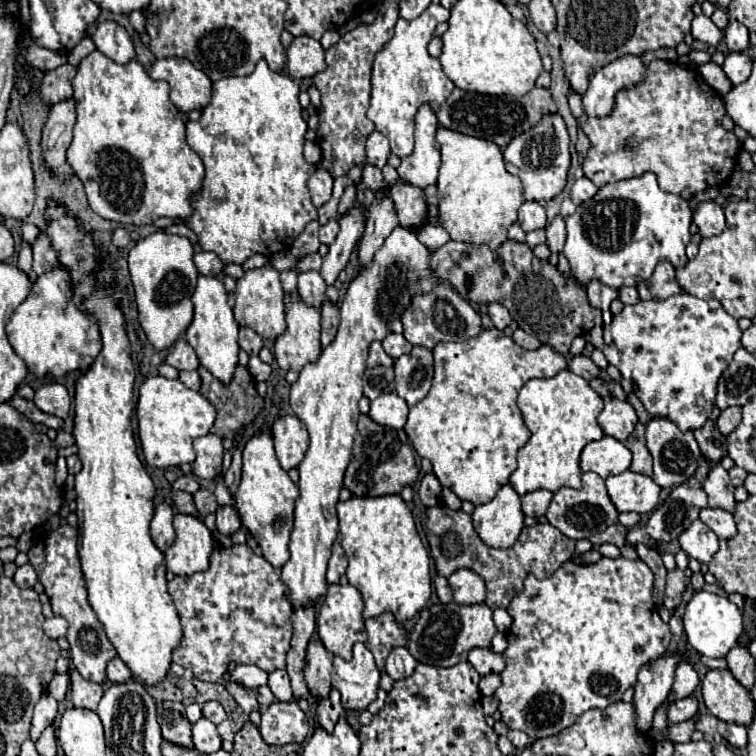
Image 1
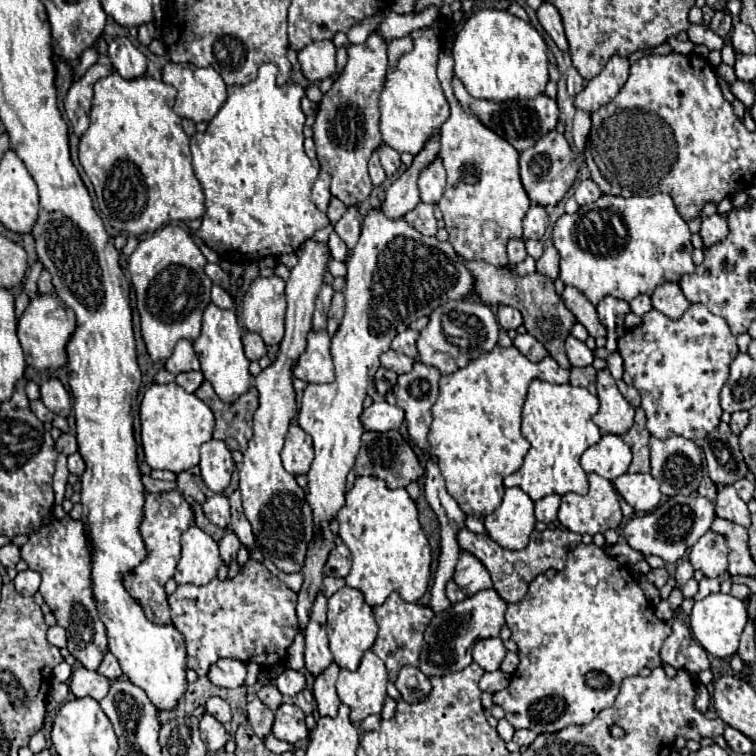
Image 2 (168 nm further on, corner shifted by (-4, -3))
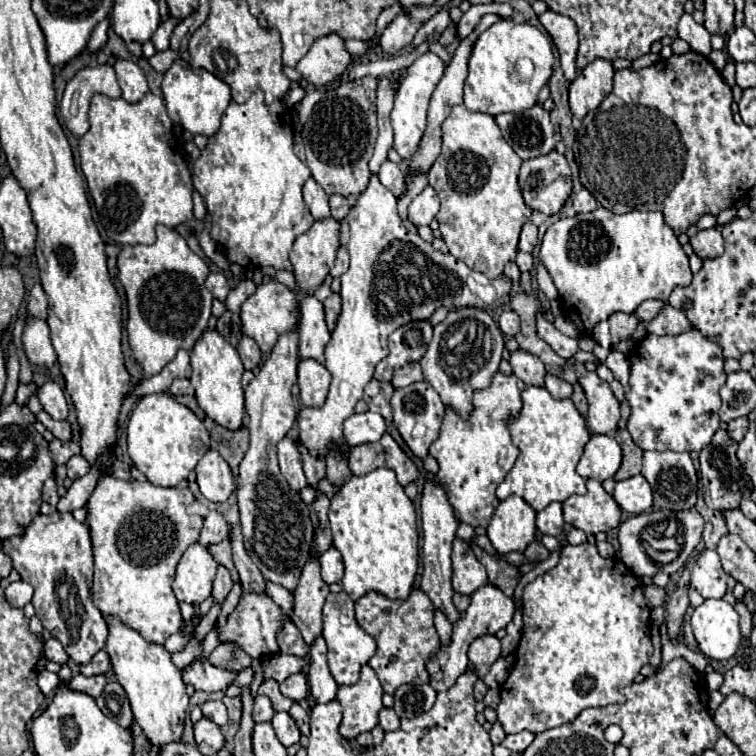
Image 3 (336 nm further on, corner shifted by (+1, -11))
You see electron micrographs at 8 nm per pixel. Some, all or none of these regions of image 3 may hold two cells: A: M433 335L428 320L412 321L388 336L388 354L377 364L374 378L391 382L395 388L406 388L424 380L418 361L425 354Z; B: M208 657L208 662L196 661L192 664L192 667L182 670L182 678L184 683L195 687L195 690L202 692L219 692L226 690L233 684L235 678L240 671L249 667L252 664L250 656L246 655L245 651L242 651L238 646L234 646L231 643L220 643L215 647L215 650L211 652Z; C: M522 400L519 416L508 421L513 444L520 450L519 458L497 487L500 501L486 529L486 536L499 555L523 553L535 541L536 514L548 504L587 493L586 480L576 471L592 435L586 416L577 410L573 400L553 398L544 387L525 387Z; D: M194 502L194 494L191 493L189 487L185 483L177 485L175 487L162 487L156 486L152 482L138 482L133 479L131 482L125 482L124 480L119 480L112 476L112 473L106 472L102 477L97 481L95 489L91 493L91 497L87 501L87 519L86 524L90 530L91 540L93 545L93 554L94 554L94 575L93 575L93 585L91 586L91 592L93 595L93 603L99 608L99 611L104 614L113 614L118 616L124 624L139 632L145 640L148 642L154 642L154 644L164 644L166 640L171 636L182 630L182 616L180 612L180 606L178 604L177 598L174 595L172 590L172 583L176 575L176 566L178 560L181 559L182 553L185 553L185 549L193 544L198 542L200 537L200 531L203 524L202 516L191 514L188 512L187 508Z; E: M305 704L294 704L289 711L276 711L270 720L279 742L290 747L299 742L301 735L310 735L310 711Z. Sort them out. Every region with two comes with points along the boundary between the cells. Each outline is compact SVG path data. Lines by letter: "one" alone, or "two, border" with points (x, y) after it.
A: two, border (417, 362), (410, 361), (400, 365), (392, 373), (390, 380)
B: two, border (208, 662), (220, 667), (232, 668), (238, 672)
C: two, border (500, 501), (512, 494), (519, 495), (537, 511)
D: one
E: two, border (288, 711), (296, 723), (302, 734)

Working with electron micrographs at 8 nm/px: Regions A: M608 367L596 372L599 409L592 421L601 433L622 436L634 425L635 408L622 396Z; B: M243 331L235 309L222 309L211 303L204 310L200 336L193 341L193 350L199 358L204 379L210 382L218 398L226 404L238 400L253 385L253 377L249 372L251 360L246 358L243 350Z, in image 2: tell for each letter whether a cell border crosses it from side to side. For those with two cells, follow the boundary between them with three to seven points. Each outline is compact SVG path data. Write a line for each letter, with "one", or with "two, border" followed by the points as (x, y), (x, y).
A: one
B: one

